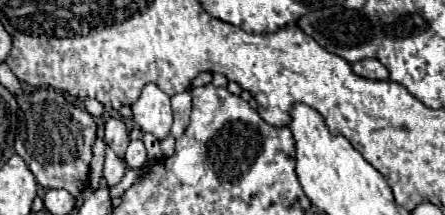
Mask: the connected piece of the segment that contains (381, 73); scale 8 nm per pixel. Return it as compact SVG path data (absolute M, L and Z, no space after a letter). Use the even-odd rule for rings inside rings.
M363 59L363 61L357 61L351 65L353 67L353 73L359 75L359 77L365 77L365 79L373 79L373 81L383 81L389 77L387 69L377 61L377 59Z

